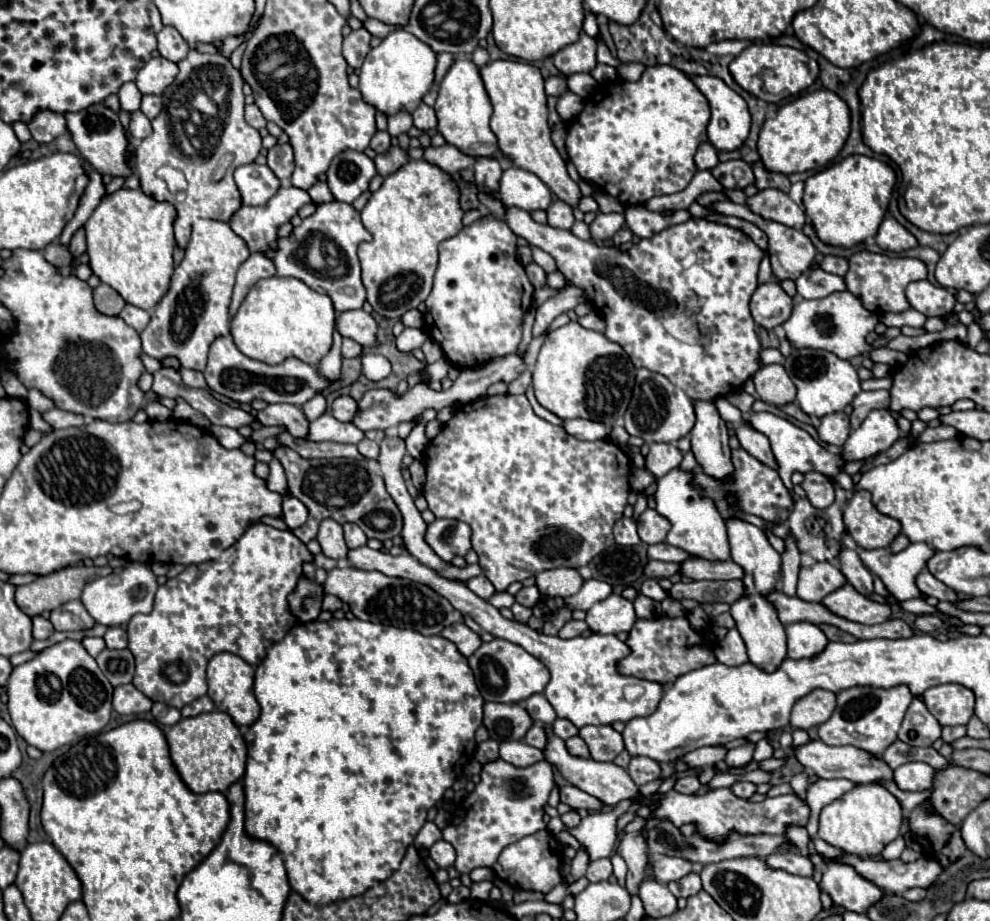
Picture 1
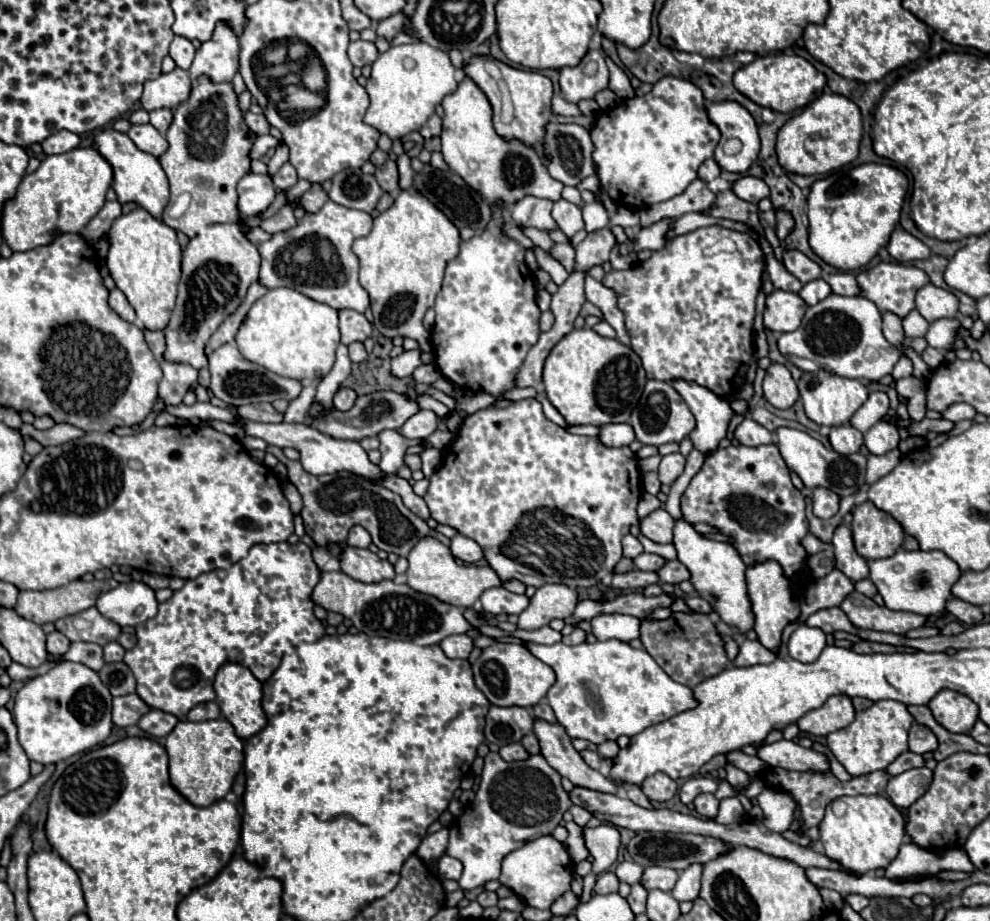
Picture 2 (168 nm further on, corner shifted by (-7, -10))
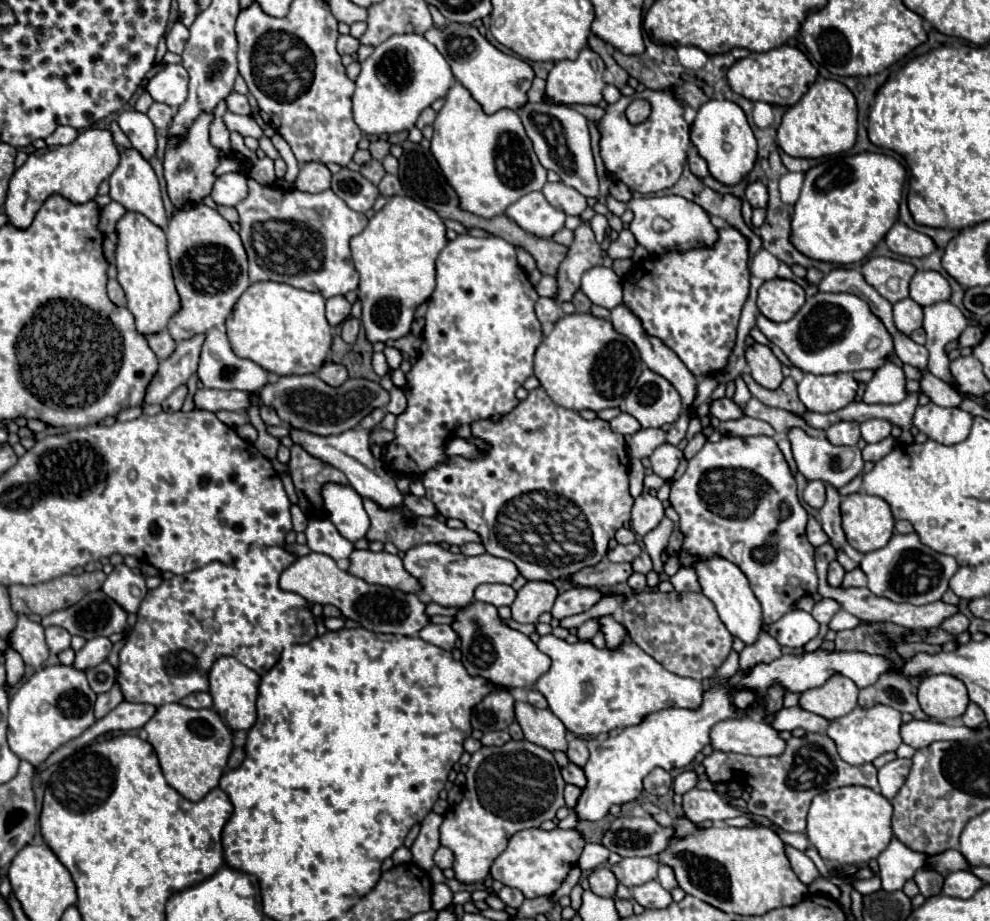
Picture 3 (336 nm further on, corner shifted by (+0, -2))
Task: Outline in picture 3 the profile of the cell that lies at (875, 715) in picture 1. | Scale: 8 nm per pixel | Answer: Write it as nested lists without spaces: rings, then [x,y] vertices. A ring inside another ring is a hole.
[[[877,704],[873,708],[855,708],[853,712],[849,712],[843,718],[835,718],[827,730],[827,736],[831,740],[835,740],[839,756],[849,762],[849,764],[867,764],[873,762],[877,756],[885,754],[885,752],[895,752],[899,748],[901,734],[899,734],[899,726],[901,726],[901,712],[897,712],[895,708]]]

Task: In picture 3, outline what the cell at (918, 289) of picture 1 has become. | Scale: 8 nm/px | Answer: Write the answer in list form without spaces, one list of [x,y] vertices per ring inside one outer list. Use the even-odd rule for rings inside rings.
[[[919,270],[911,280],[911,298],[919,306],[929,306],[935,302],[949,300],[951,286],[945,276],[935,270]]]

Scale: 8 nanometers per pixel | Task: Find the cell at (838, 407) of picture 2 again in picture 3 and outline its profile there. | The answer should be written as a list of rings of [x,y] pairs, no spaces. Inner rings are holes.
[[[849,372],[817,376],[805,374],[799,382],[799,398],[807,410],[827,414],[841,410],[853,402],[857,392],[857,382]]]

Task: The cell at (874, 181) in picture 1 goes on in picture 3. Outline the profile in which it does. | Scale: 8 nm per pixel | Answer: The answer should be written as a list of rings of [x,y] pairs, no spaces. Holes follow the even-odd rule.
[[[837,154],[805,172],[801,196],[791,214],[791,244],[807,258],[831,264],[861,262],[899,216],[905,168],[887,154]]]

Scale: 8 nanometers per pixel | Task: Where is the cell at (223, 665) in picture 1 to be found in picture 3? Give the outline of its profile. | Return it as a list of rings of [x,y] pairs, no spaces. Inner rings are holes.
[[[223,656],[219,658],[211,672],[209,672],[209,682],[211,682],[211,698],[213,698],[213,708],[215,712],[227,722],[227,726],[231,730],[249,730],[255,720],[257,720],[257,710],[255,710],[255,702],[257,702],[257,694],[259,694],[259,680],[261,676],[253,670],[249,670],[247,666],[243,666],[239,660],[231,658],[231,656]]]

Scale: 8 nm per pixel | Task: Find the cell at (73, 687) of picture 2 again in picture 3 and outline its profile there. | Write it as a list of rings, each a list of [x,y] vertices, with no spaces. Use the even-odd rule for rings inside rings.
[[[47,666],[35,672],[9,700],[9,748],[33,766],[43,764],[51,752],[65,742],[81,736],[89,726],[95,724],[93,704],[97,694],[89,688],[85,672],[73,666]]]

